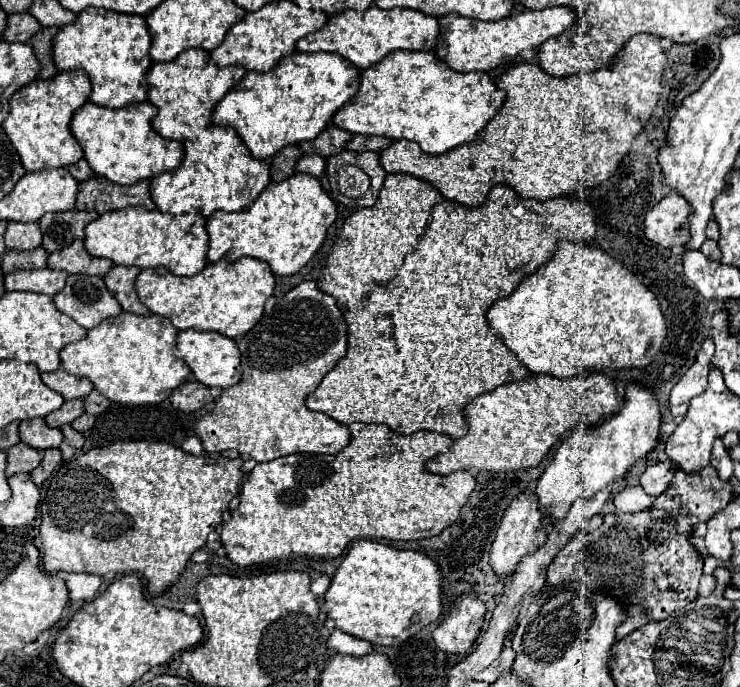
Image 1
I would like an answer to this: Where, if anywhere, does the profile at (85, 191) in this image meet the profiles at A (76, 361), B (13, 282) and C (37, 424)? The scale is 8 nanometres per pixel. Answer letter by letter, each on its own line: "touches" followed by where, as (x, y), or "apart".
A: apart
B: apart
C: apart

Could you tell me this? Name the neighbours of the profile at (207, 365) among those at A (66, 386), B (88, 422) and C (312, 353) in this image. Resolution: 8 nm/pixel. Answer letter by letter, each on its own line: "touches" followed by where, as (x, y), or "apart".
A: apart
B: apart
C: touches (240, 365)

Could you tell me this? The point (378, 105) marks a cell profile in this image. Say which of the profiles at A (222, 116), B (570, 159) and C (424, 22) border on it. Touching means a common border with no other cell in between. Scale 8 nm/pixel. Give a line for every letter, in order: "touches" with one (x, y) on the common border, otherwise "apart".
A: touches (351, 99)
B: touches (465, 143)
C: touches (393, 51)

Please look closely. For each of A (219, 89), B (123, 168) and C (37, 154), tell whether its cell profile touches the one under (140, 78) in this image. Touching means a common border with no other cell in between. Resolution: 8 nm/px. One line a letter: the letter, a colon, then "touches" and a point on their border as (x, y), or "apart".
A: touches (149, 81)
B: touches (117, 107)
C: touches (86, 73)

